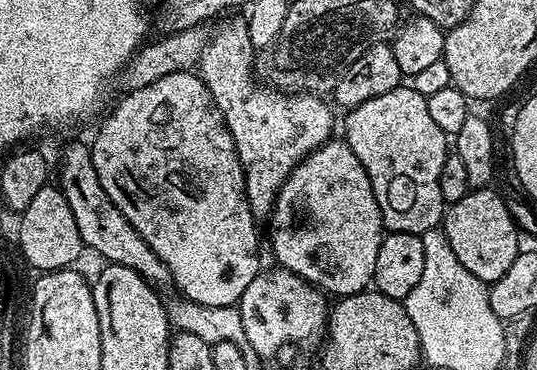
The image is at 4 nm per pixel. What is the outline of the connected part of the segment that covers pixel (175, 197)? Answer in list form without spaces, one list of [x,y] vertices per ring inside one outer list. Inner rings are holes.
[[[180,71],[167,73],[167,77],[159,77],[159,81],[120,97],[117,108],[102,121],[97,136],[91,139],[99,185],[107,189],[107,197],[115,201],[119,213],[135,225],[139,237],[167,265],[172,286],[177,286],[184,298],[199,305],[240,304],[243,289],[251,285],[263,267],[257,256],[258,224],[247,201],[245,174],[235,141],[207,85],[200,74]]]

